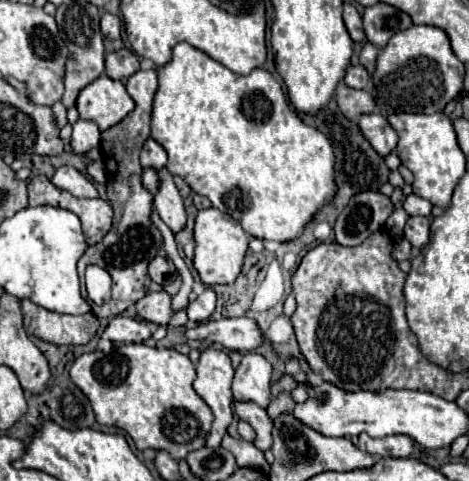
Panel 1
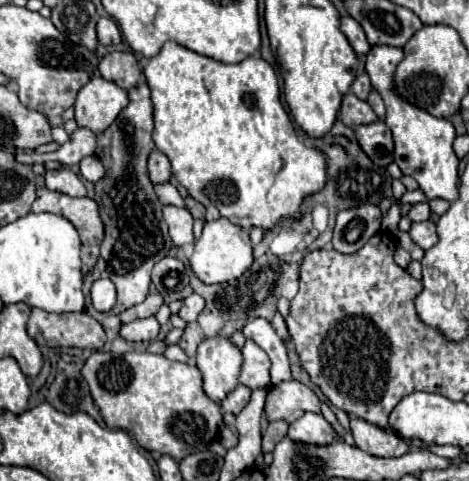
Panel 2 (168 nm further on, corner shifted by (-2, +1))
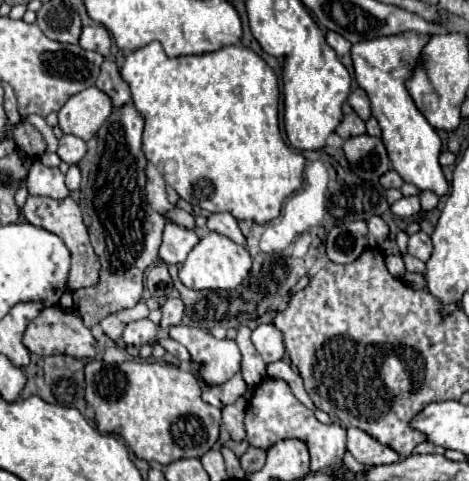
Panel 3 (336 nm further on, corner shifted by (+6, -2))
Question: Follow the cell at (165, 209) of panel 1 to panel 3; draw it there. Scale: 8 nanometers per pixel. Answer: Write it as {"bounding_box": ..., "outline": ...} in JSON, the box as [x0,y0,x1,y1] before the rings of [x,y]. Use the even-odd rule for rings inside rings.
{"bounding_box":[160,222,198,264],"outline":[[[166,222],[164,238],[160,246],[160,258],[166,264],[182,264],[196,242],[198,242],[198,236],[194,230],[188,230],[174,222]]]}

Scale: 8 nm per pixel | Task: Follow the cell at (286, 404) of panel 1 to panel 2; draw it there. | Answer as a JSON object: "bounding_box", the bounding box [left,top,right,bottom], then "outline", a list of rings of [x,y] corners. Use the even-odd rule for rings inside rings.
{"bounding_box":[262,421,288,453],"outline":[[[284,421],[270,423],[268,429],[266,429],[266,433],[264,433],[264,437],[262,437],[262,453],[274,451],[274,445],[284,439],[286,431],[288,431],[288,423],[284,423]]]}

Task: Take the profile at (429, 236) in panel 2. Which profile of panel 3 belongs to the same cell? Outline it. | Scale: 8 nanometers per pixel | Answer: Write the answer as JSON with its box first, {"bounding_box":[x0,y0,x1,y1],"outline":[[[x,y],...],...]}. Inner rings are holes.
{"bounding_box":[408,230,432,262],"outline":[[[422,230],[412,234],[408,238],[408,254],[412,254],[412,256],[416,256],[416,258],[426,262],[430,258],[430,254],[432,254],[432,240],[430,240],[430,236],[426,232],[422,232]]]}

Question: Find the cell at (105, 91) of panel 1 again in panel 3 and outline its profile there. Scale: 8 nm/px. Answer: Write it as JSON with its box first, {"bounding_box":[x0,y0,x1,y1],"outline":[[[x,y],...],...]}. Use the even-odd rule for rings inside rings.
{"bounding_box":[58,86,112,140],"outline":[[[90,86],[74,94],[58,112],[60,128],[64,134],[74,134],[82,140],[90,140],[112,112],[112,100],[108,94]]]}

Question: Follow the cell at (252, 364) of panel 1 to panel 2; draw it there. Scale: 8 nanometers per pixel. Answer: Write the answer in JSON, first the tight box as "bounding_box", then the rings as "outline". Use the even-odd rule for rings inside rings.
{"bounding_box":[240,341,270,389],"outline":[[[246,341],[242,347],[244,365],[240,373],[240,383],[244,383],[250,389],[256,387],[270,387],[270,359],[264,349],[260,349],[254,341]]]}

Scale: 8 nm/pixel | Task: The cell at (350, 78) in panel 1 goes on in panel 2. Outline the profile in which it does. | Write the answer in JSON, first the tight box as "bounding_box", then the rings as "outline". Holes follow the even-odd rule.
{"bounding_box":[350,73,372,101],"outline":[[[364,73],[364,75],[356,77],[350,89],[352,89],[352,93],[354,93],[358,99],[366,101],[366,99],[368,99],[368,95],[370,95],[370,89],[372,89],[372,87],[370,87],[370,79],[368,79],[368,75]]]}

